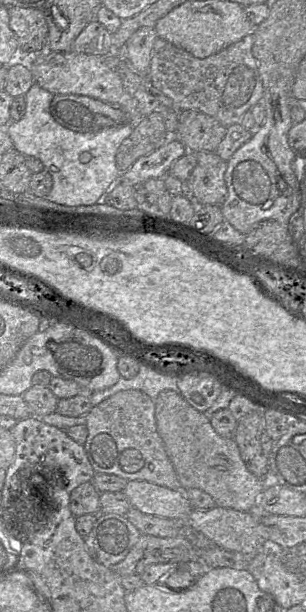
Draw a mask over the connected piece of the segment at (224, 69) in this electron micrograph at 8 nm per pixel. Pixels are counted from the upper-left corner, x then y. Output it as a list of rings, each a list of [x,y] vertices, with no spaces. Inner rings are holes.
[[[254,34],[207,58],[199,59],[173,44],[157,38],[152,50],[148,80],[169,98],[178,111],[202,112],[225,127],[239,123],[242,116],[261,102],[263,85],[252,54]]]

